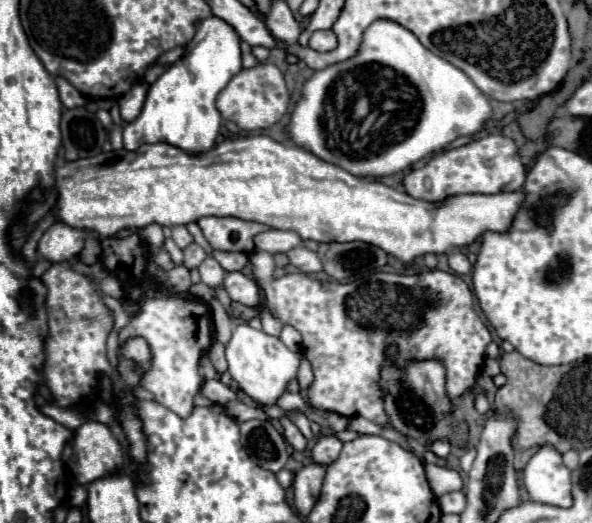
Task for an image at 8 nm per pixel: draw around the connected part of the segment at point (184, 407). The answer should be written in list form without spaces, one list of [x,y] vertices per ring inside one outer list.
[[[170,292],[168,298],[148,298],[148,296],[142,296],[138,300],[138,304],[140,304],[140,312],[120,332],[118,340],[124,342],[130,336],[144,336],[148,340],[148,344],[152,348],[152,368],[142,378],[142,386],[156,396],[156,402],[164,404],[168,410],[172,410],[178,416],[186,418],[192,412],[194,396],[200,392],[200,386],[202,386],[202,378],[198,376],[200,356],[204,352],[208,352],[208,348],[212,344],[212,322],[208,326],[208,312],[210,310],[208,310],[208,306],[202,300],[194,298],[192,294],[172,294],[172,292]]]

